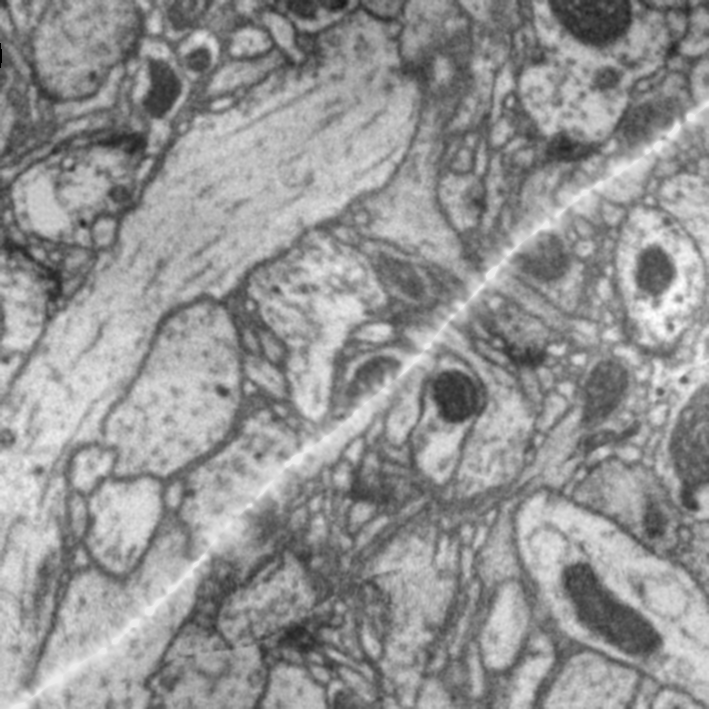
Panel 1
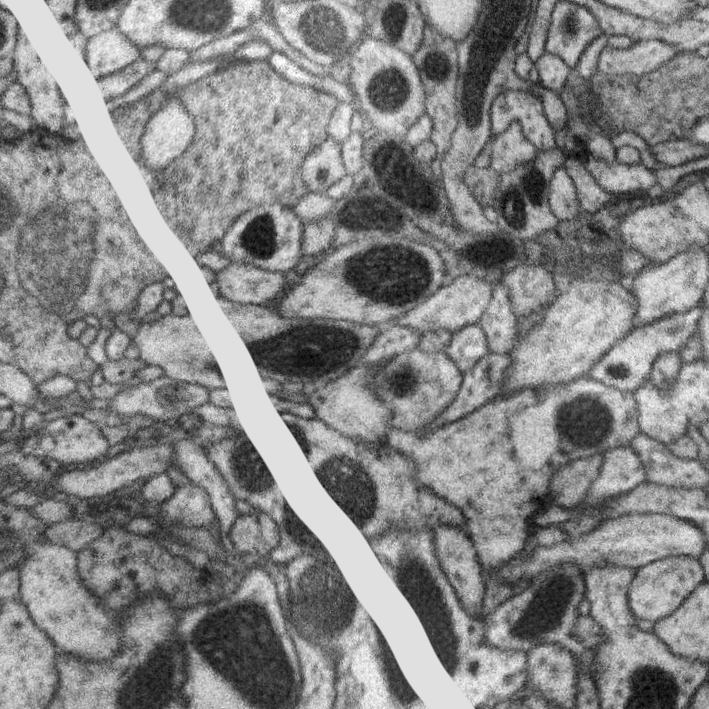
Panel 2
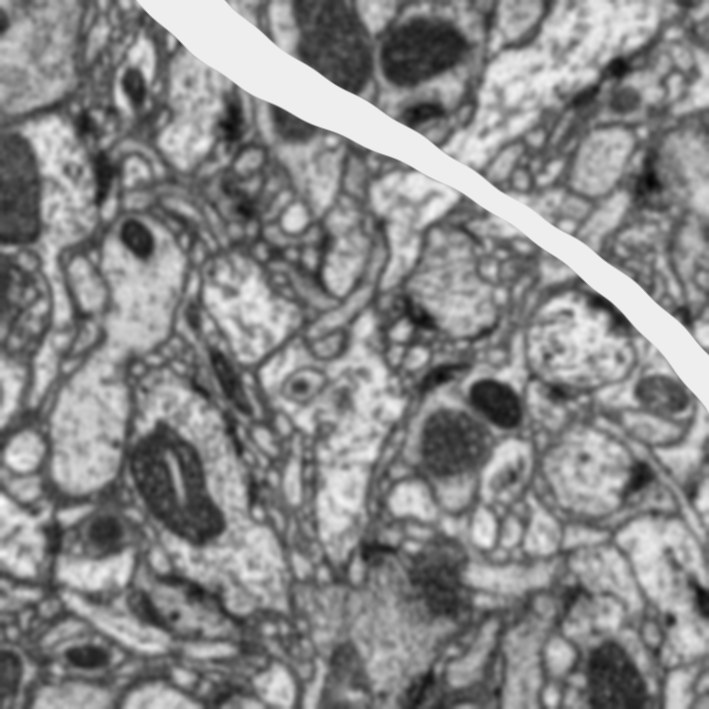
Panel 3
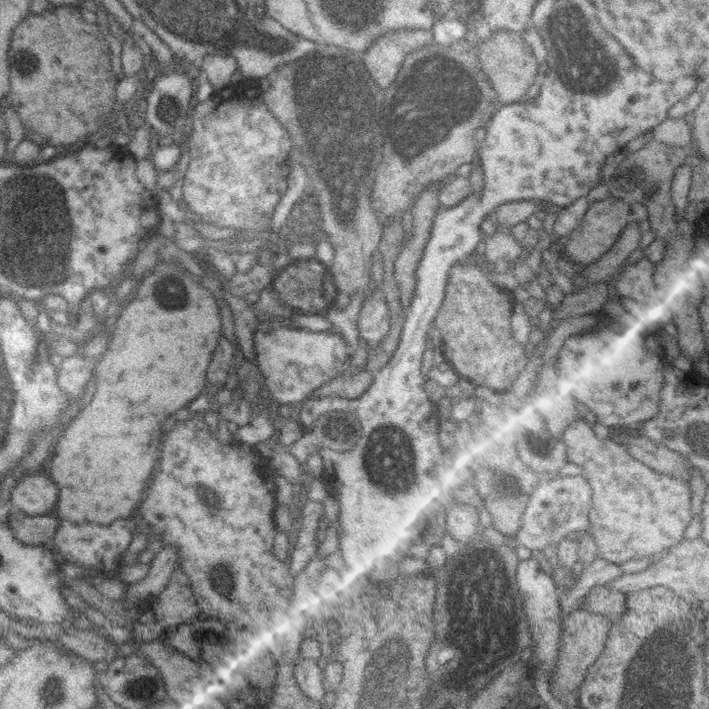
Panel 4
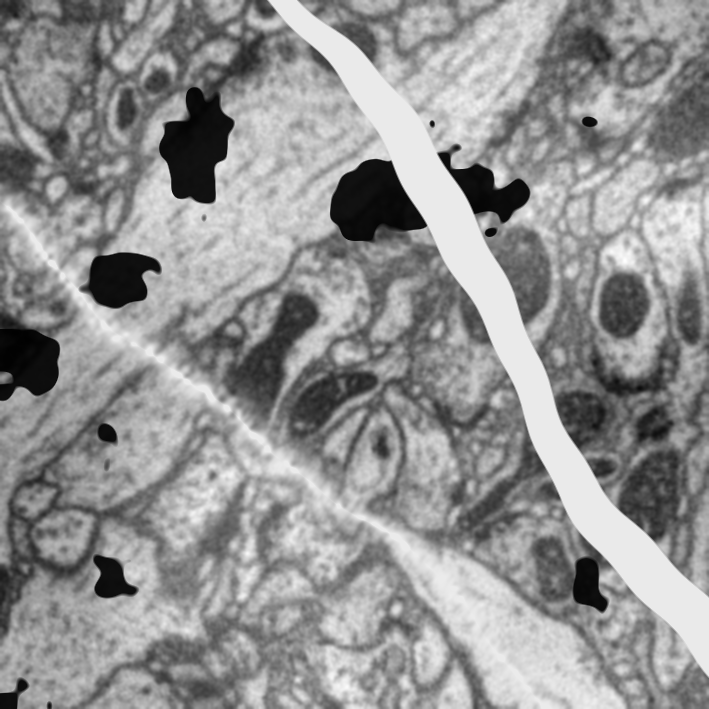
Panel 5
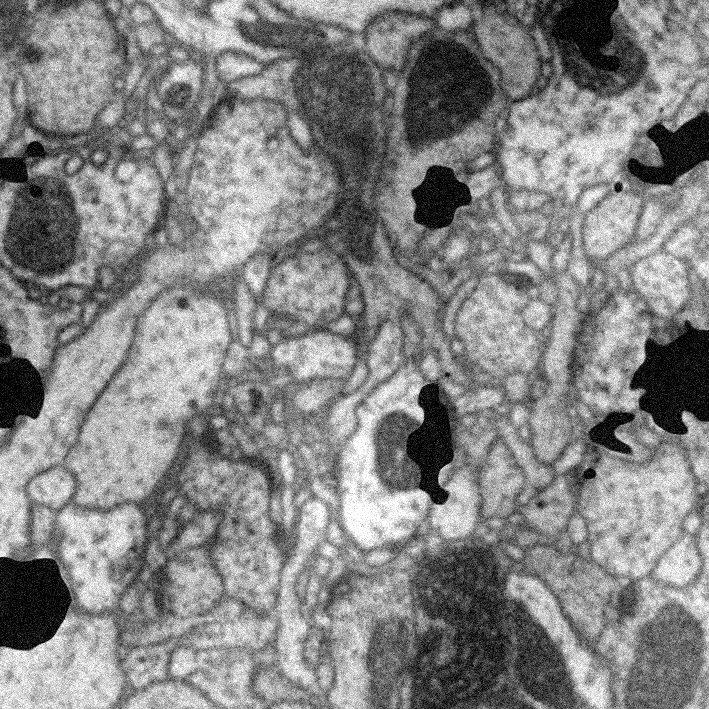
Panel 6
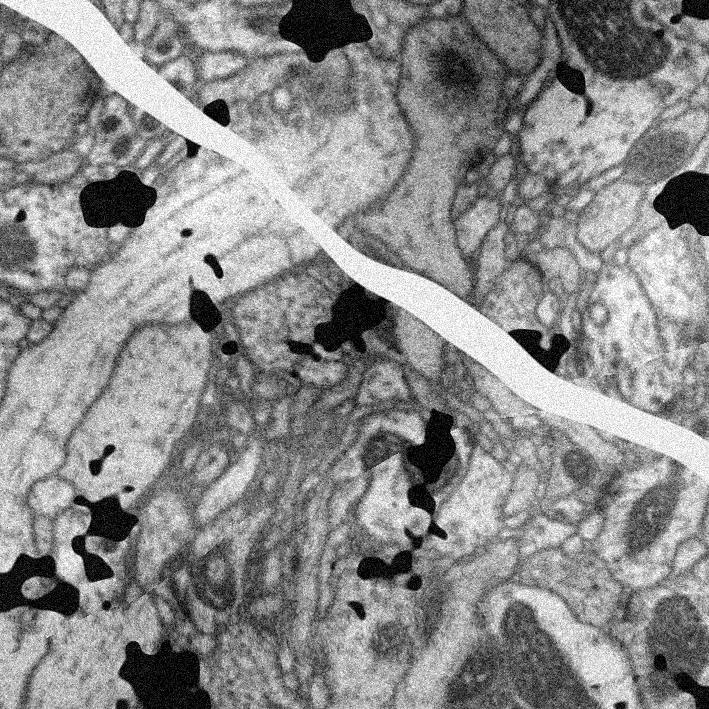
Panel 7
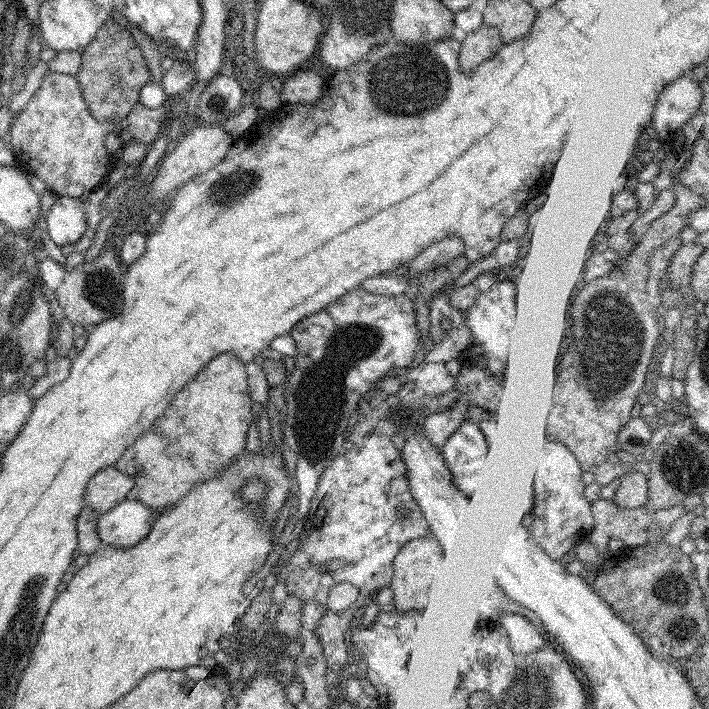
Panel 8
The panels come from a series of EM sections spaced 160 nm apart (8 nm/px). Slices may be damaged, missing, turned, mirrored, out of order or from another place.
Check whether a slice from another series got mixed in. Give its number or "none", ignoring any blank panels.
2

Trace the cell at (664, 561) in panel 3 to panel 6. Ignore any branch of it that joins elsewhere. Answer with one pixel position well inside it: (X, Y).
(680, 566)

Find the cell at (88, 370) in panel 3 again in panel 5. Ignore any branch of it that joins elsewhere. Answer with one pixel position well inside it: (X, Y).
(130, 448)

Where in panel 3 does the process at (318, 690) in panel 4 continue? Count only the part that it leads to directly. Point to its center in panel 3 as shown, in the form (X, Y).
(279, 691)

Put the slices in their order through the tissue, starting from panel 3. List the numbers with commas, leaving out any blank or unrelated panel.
3, 4, 6, 7, 1, 5, 8

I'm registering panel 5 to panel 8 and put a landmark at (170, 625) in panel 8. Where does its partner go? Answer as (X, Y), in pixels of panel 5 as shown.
(130, 621)

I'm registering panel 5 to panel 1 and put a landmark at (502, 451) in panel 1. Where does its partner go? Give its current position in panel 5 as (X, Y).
(421, 506)

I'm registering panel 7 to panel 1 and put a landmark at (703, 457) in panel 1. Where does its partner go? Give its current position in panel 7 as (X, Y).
(653, 541)

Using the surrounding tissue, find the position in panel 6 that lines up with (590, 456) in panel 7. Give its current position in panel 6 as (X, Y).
(579, 430)

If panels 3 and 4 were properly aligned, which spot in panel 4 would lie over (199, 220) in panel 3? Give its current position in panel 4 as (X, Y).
(236, 258)

